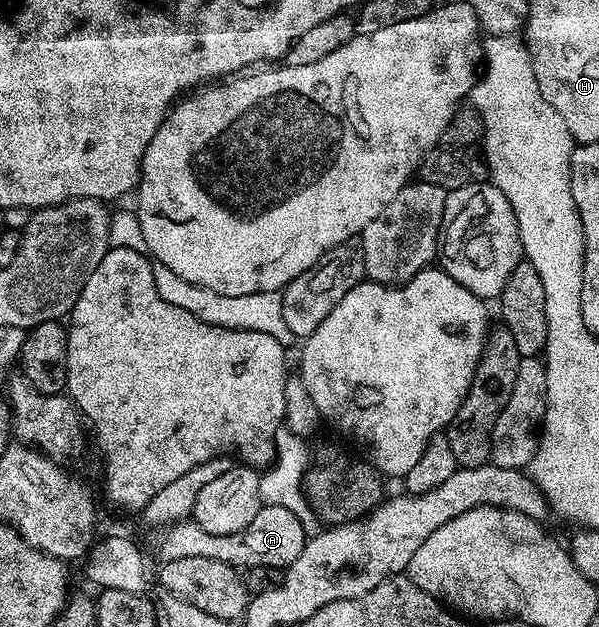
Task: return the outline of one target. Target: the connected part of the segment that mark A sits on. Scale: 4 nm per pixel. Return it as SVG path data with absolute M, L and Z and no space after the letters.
M264 505L259 510L257 519L245 527L245 531L233 531L233 535L209 535L209 531L201 531L201 527L193 519L180 521L170 526L167 538L160 547L160 558L163 561L173 559L217 559L221 563L229 563L236 567L268 565L277 571L286 570L287 566L301 555L304 545L309 540L309 533L303 530L300 514L289 511L285 507Z

